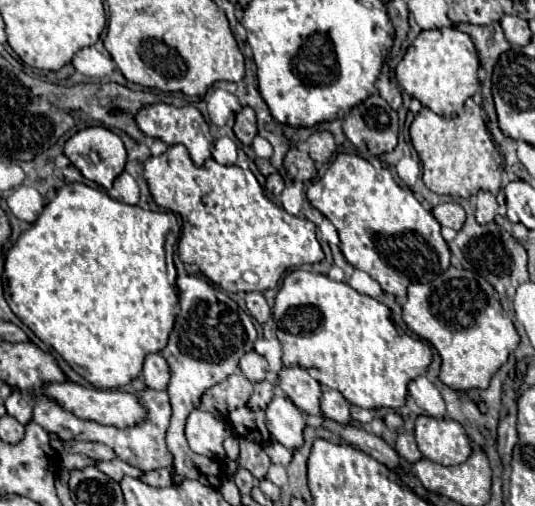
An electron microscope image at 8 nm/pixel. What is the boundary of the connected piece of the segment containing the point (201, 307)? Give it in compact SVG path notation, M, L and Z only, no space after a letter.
M187 273L179 275L177 291L179 291L181 313L177 315L169 341L161 351L161 355L167 359L171 367L171 381L167 393L171 399L173 415L171 415L171 425L167 429L167 447L173 455L173 465L171 465L173 485L179 485L179 481L185 479L195 479L201 485L219 489L223 485L223 475L225 475L223 463L217 459L217 467L215 467L213 459L193 453L187 445L183 429L189 413L195 407L199 407L201 395L209 387L221 383L225 377L229 377L239 369L239 359L253 349L257 331L253 327L251 317L247 317L247 313L241 311L231 297L227 297L223 291L209 285L203 277L187 275Z

